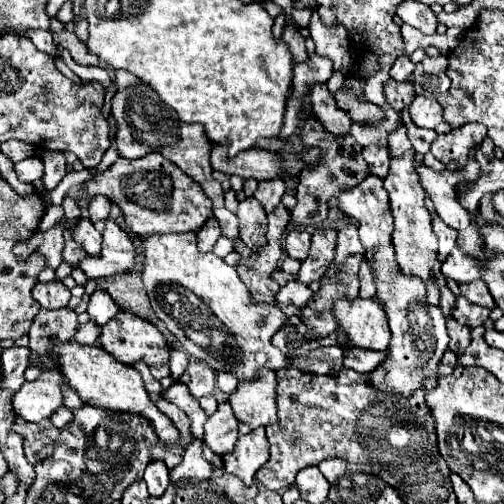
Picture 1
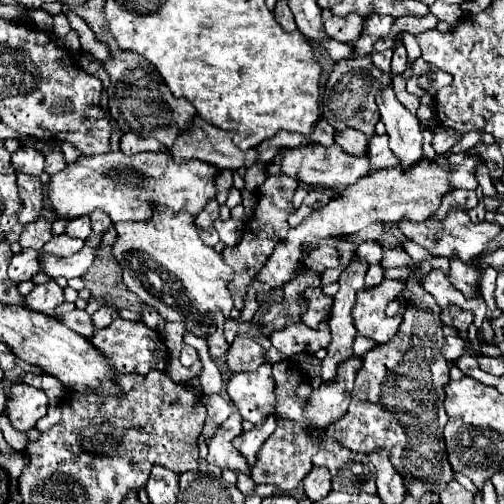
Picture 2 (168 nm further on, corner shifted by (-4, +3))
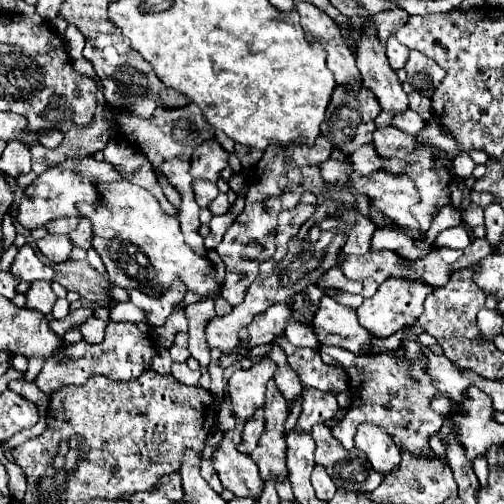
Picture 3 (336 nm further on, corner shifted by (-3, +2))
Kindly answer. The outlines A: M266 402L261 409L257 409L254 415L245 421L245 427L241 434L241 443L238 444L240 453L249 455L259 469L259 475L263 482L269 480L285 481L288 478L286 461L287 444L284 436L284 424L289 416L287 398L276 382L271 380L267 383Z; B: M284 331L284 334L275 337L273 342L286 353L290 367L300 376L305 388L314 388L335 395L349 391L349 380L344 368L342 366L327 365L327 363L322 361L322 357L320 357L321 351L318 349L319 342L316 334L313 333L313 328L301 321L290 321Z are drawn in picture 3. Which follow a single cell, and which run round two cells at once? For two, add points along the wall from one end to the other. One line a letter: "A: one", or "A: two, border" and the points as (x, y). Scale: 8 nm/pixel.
A: two, border (263, 408), (264, 429), (257, 440), (257, 444), (249, 454)
B: two, border (282, 334), (296, 346), (317, 348)

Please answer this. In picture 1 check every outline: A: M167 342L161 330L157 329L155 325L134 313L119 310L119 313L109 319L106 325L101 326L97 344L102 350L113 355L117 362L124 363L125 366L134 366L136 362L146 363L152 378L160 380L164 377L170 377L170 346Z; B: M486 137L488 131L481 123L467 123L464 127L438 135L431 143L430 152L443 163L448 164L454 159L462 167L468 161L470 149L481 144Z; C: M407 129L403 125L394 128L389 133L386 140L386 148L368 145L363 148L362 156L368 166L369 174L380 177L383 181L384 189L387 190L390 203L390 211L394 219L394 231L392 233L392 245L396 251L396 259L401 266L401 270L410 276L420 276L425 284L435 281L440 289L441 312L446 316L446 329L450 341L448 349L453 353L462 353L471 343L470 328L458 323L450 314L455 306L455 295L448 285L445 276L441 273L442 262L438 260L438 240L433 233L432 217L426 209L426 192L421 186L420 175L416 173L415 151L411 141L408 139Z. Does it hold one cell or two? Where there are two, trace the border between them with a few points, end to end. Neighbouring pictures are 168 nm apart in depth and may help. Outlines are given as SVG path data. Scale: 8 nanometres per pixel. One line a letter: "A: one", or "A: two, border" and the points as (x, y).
A: one
B: one
C: two, border (385, 149), (389, 155), (389, 168), (382, 180)

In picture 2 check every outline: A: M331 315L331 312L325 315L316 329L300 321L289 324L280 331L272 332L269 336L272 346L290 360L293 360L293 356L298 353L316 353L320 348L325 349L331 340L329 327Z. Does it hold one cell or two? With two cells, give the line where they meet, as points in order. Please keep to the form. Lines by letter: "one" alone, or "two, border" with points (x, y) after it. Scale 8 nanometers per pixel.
A: one

